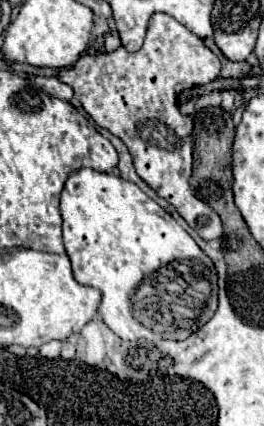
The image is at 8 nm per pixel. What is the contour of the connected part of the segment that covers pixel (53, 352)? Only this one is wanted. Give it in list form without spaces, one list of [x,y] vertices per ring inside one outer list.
[[[59,340],[47,342],[47,344],[43,344],[39,348],[39,352],[41,352],[43,358],[59,358],[59,354],[61,354],[61,342]]]

